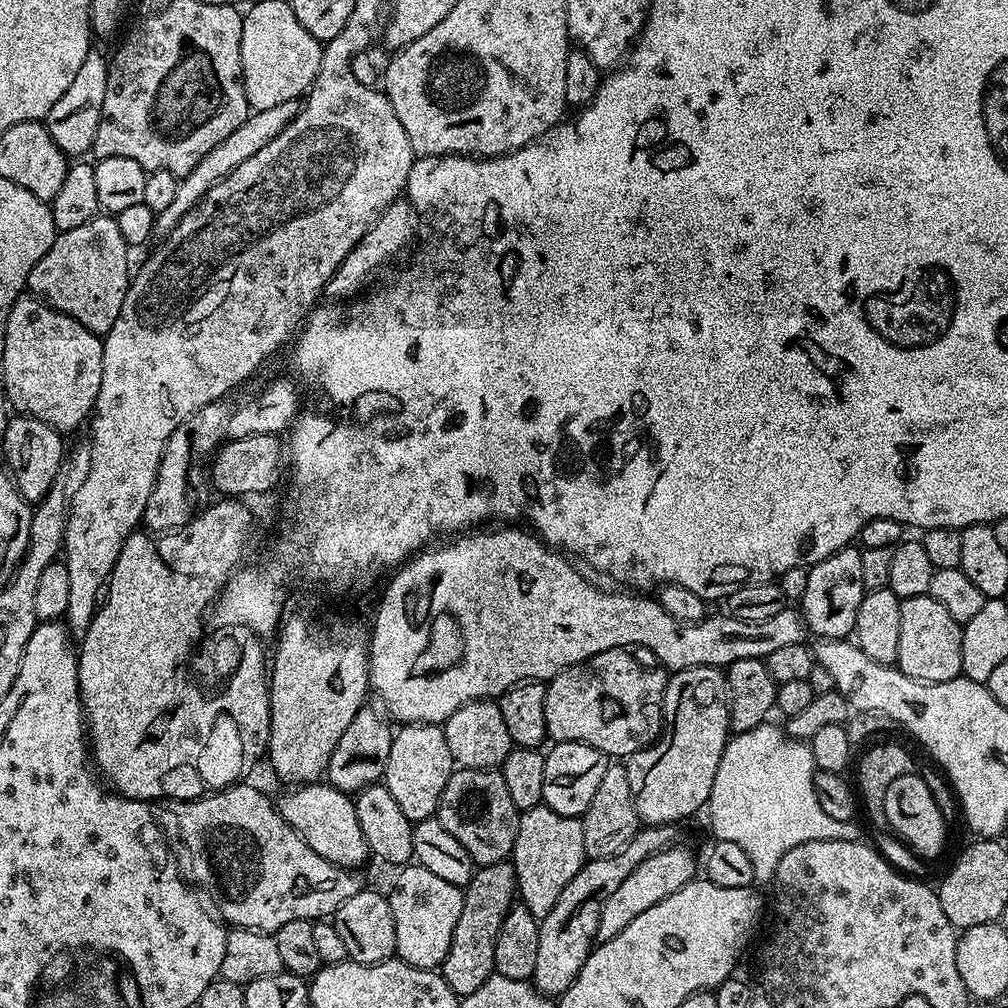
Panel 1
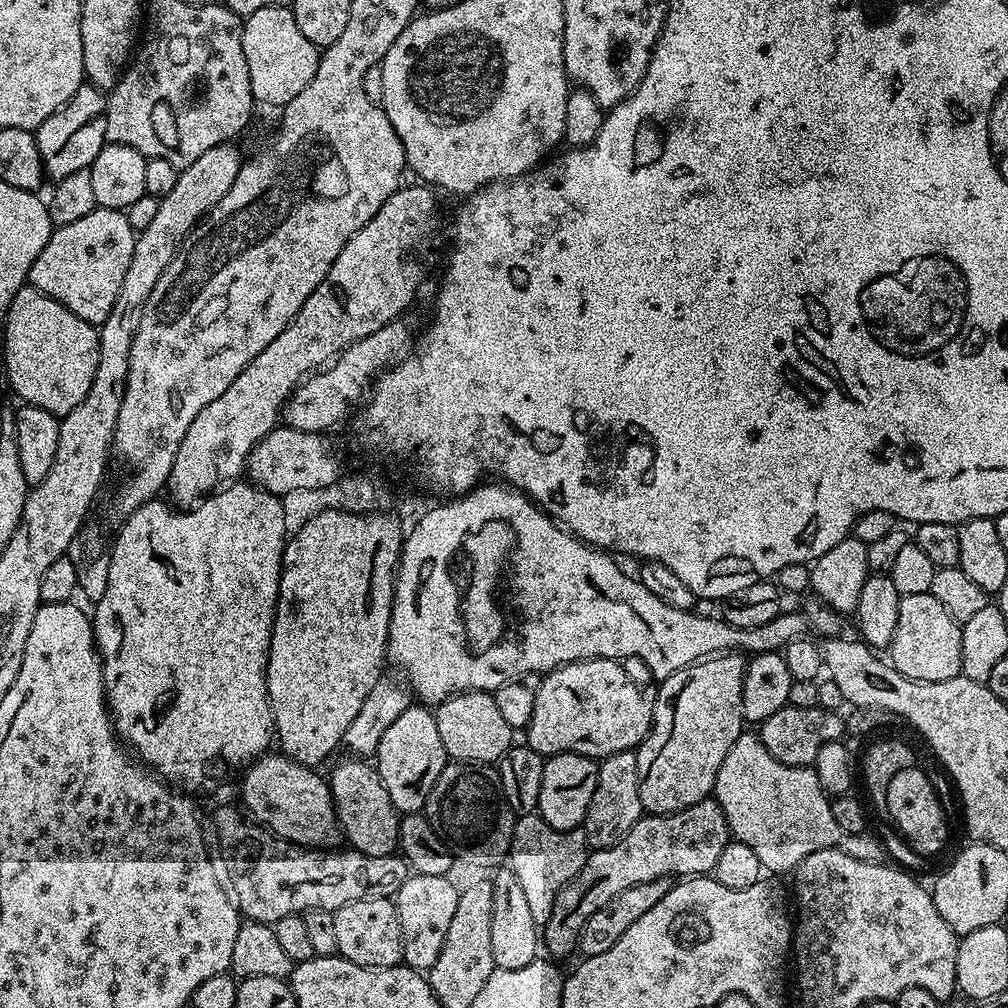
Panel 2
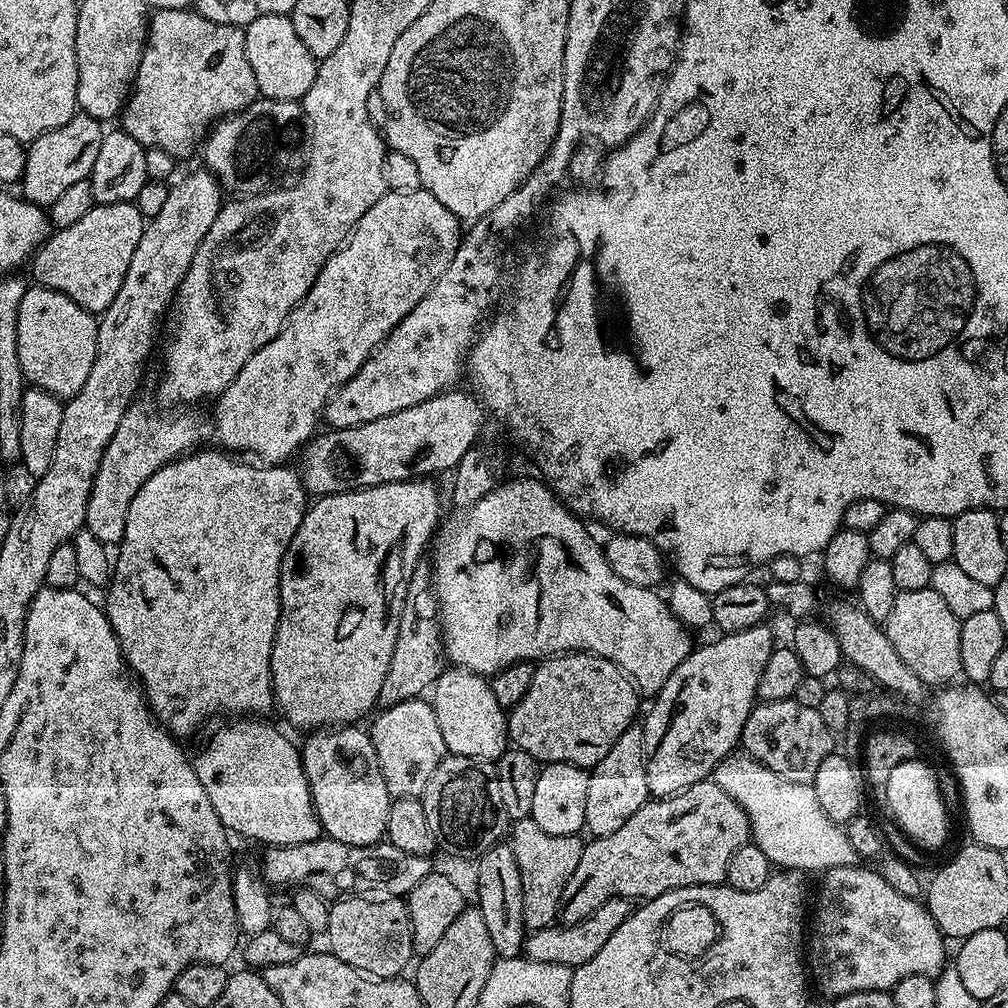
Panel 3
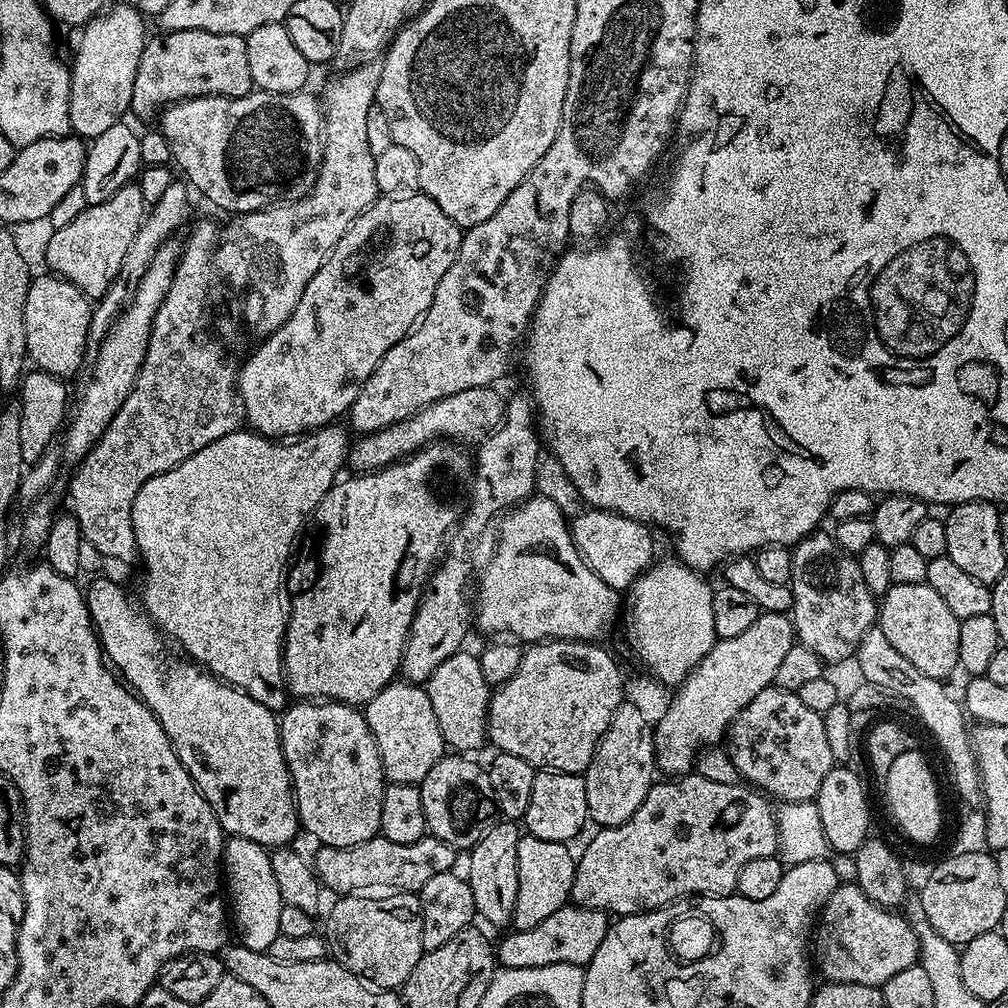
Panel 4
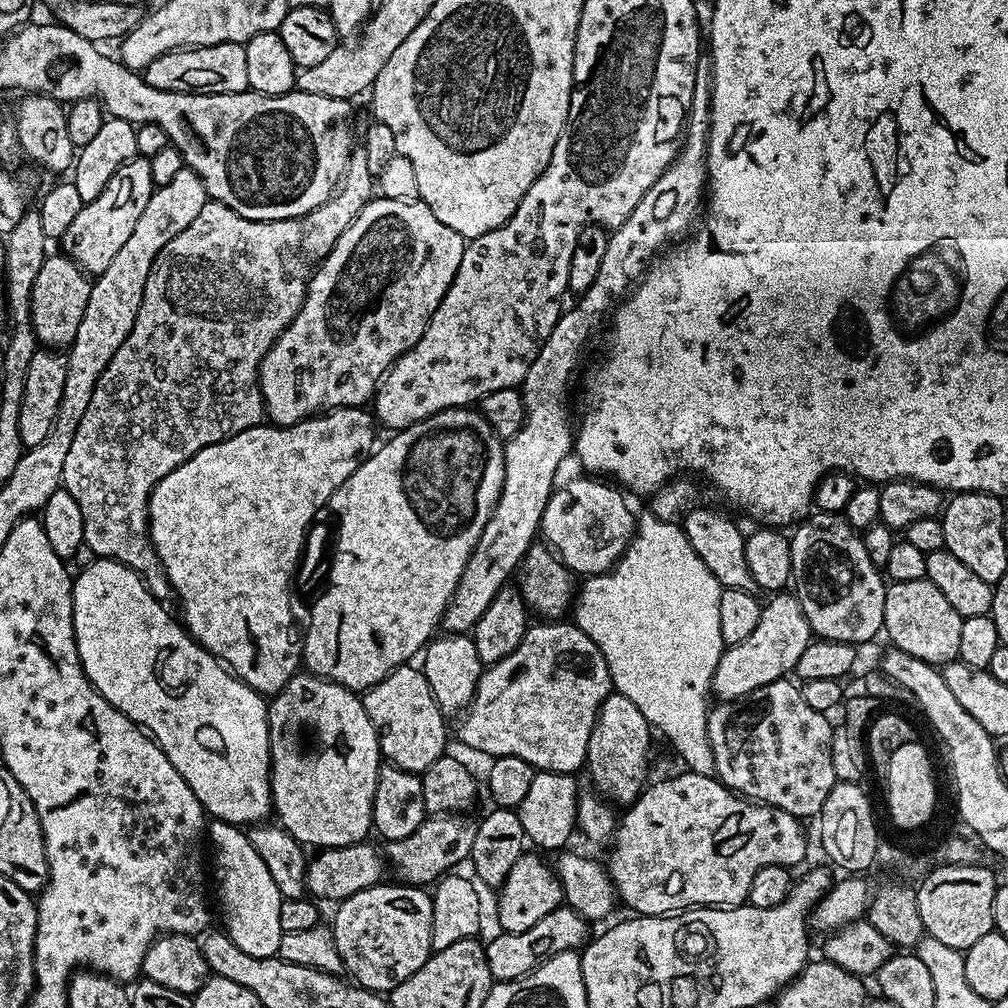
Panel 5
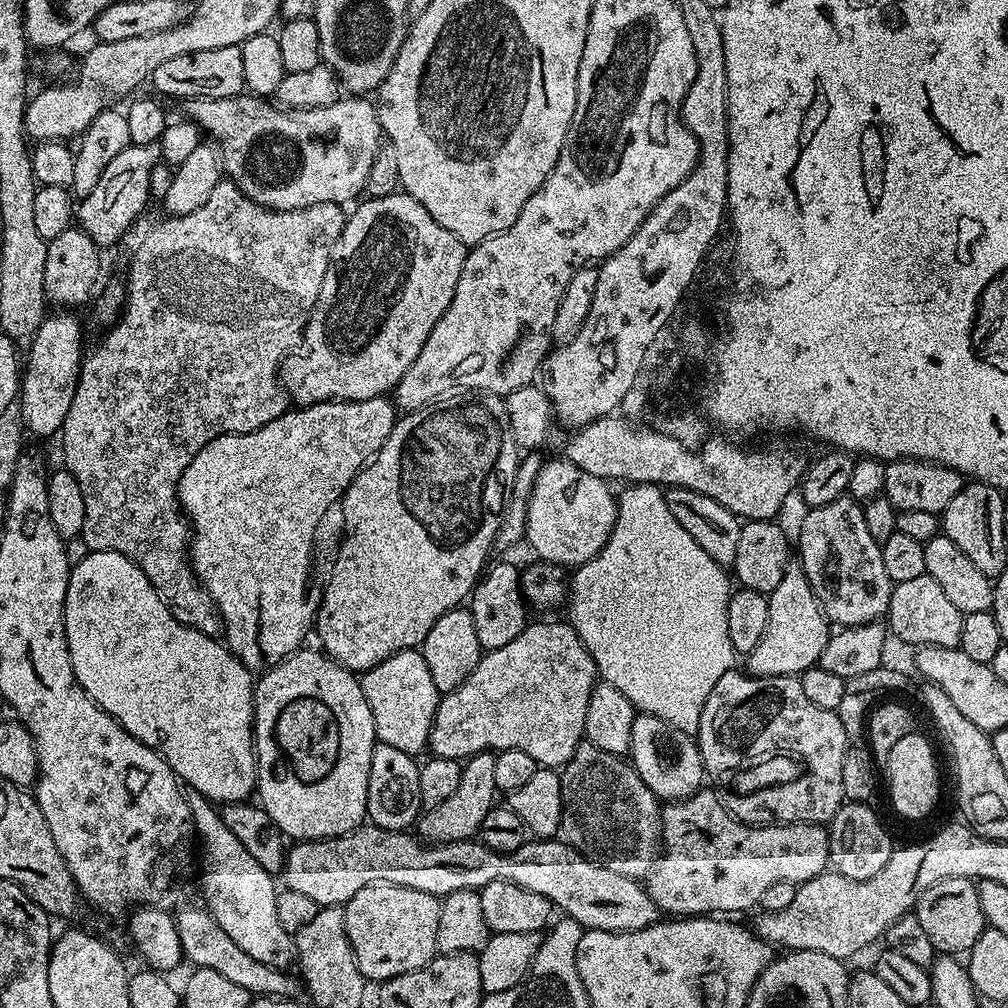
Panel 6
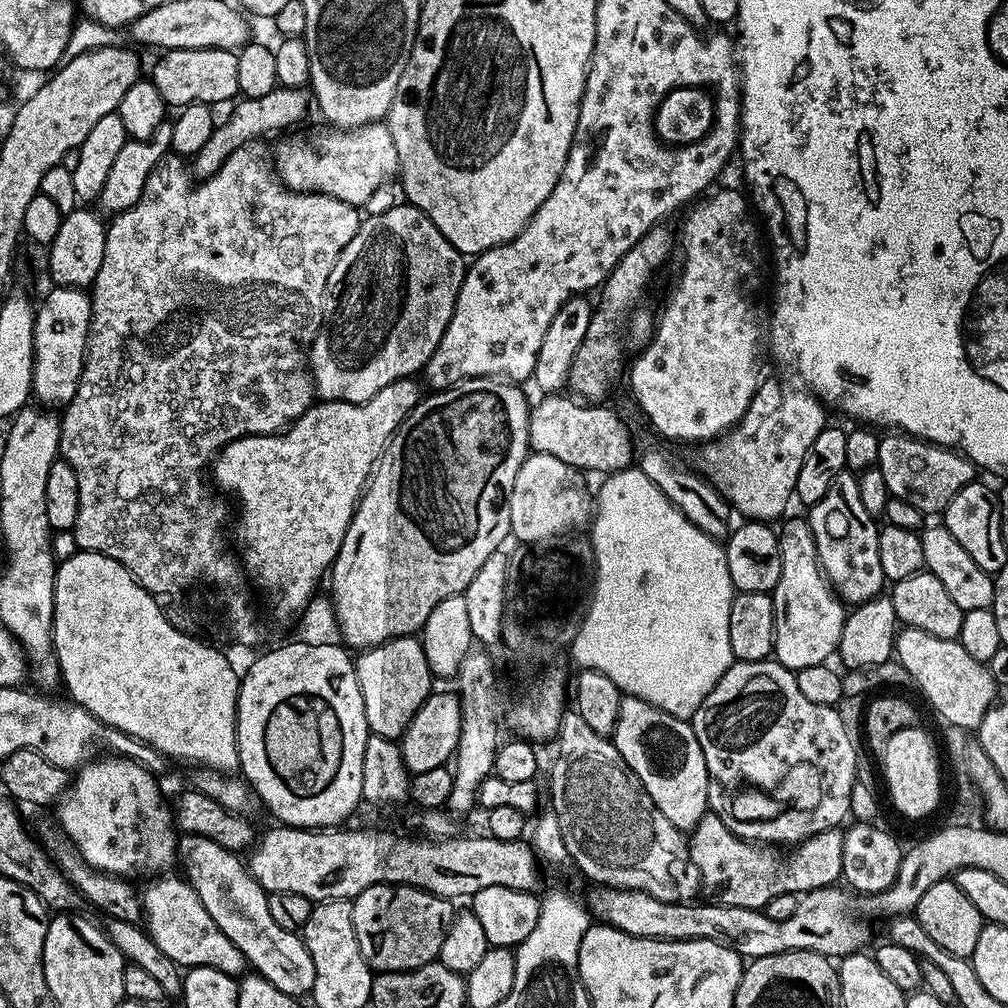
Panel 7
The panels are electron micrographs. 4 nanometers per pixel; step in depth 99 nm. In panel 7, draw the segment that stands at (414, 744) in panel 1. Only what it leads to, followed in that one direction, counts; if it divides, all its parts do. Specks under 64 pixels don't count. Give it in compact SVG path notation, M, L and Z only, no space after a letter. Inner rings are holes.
M399 636L385 644L363 649L355 662L369 733L399 741L414 714L418 714L434 691L434 677L426 662L423 643L416 636Z

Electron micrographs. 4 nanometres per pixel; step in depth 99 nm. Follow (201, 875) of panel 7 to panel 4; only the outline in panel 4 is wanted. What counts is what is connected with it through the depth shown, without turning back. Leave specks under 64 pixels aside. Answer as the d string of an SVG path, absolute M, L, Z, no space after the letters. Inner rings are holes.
M233 836L225 839L222 880L226 885L226 900L230 905L230 920L234 925L235 935L236 932L240 935L237 936L239 943L245 944L246 947L255 952L267 952L270 942L274 942L274 938L281 936L278 921L282 919L282 906L285 904L282 893L278 890L278 882L274 879L274 866L269 849L258 842L250 842L250 838Z

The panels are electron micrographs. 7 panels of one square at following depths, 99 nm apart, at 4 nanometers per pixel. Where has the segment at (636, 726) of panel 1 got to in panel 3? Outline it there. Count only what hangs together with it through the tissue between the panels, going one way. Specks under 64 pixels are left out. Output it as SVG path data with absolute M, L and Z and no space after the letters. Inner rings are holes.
M565 652L563 654L557 654L547 657L536 664L534 678L530 682L530 690L526 690L522 702L518 702L507 713L508 739L515 747L526 750L526 754L533 756L541 765L573 764L579 768L591 770L595 768L598 762L602 762L602 758L606 758L606 754L610 754L610 746L614 746L614 742L618 742L618 738L622 738L624 731L637 723L638 717L641 715L640 703L642 703L642 697L637 692L635 684L625 676L624 671L614 662L610 662L601 656L594 656L591 652Z

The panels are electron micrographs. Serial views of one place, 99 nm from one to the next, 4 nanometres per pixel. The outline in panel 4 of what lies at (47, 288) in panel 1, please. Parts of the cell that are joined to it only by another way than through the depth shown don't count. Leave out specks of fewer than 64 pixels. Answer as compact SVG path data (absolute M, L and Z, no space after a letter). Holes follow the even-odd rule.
M136 182L122 186L122 190L106 202L89 204L82 214L78 214L78 218L74 218L74 222L51 233L53 236L44 248L47 271L78 286L89 301L101 300L112 283L120 279L122 258L126 258L126 250L130 250L130 242L134 242L134 234L138 234L145 215L142 190Z

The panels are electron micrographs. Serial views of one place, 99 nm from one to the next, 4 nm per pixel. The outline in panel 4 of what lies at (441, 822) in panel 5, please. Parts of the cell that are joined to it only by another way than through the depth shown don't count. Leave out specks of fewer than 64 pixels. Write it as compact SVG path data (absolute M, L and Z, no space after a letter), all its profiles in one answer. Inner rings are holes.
M377 834L358 846L349 848L317 847L314 867L321 885L332 894L364 894L369 890L390 892L414 892L419 894L422 886L434 878L434 874L451 872L457 866L457 849L433 836L426 834L418 842L403 844L390 842L386 837Z

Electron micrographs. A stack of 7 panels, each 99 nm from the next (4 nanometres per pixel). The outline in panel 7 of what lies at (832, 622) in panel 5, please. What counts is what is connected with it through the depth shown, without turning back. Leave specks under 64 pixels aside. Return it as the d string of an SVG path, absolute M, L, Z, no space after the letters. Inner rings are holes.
M847 470L840 472L830 490L826 490L826 498L811 505L806 512L808 525L814 534L820 569L828 577L832 591L848 606L870 602L886 588L882 562L878 558L878 520L868 513L866 506L862 506L859 485L860 481L853 473Z

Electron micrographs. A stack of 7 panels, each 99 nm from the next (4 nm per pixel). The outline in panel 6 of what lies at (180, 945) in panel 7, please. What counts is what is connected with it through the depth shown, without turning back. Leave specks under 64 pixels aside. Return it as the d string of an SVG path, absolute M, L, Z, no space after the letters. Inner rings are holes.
M203 907L200 908L188 908L184 913L179 913L176 916L176 925L178 926L178 938L182 938L182 948L184 950L184 960L190 962L193 960L193 965L196 968L205 968L206 970L218 970L218 974L222 974L225 976L229 982L234 982L237 986L242 986L242 990L246 990L247 992L252 993L253 997L259 998L261 996L279 996L281 998L296 998L299 997L299 992L301 995L302 992L302 984L299 979L295 975L291 976L291 971L285 970L283 968L275 968L274 966L266 966L266 962L258 962L256 959L252 957L251 954L246 954L246 950L242 950L242 946L238 946L238 942L234 942L234 938L230 938L230 934L226 934L226 930L222 930L222 926L218 926L218 922L213 916L208 913Z

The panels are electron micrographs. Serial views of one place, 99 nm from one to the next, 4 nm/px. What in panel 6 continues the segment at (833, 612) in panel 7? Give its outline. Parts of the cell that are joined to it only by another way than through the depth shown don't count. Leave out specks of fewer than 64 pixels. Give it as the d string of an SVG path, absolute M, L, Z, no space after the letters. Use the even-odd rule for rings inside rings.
M789 567L782 582L778 582L778 586L774 586L774 590L767 593L767 598L768 625L766 626L766 634L762 634L762 640L758 642L758 646L754 646L754 650L747 653L747 671L753 676L796 676L813 667L819 661L830 635L830 621L824 611L820 609L820 603L816 601L816 595L810 590L808 580L799 567Z

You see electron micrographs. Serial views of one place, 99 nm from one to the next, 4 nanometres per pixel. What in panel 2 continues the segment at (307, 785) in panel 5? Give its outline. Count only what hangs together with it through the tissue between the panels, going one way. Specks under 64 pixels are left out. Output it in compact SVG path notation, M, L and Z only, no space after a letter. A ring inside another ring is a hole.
M347 759L338 761L332 768L332 776L327 777L343 839L367 856L393 855L400 847L400 816L390 802L390 794L386 794L382 778L367 759Z

